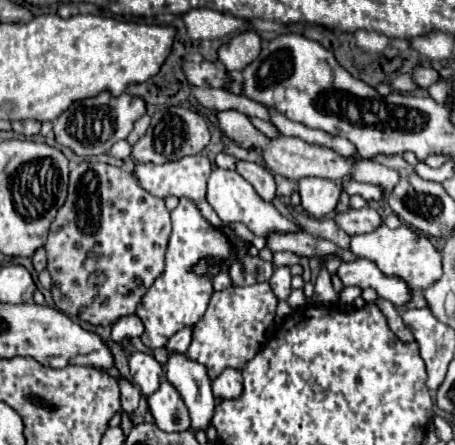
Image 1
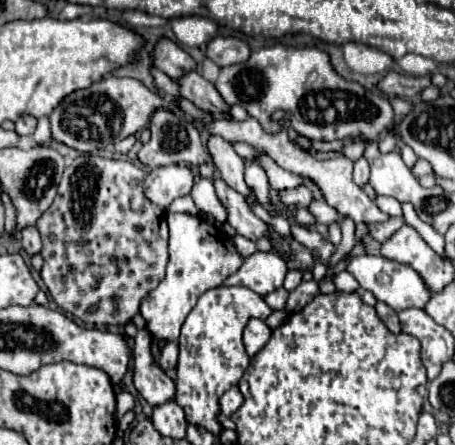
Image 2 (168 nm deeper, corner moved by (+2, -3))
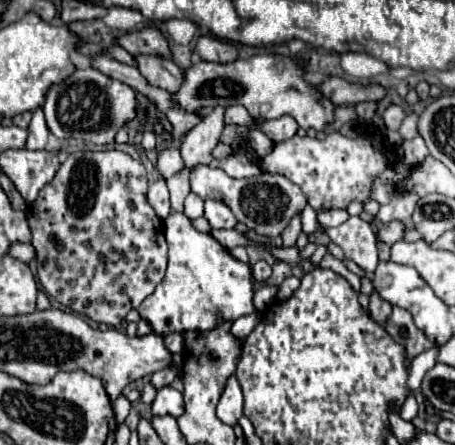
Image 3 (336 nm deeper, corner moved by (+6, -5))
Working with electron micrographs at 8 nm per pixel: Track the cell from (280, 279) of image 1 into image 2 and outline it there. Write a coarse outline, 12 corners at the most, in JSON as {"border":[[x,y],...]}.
{"border":[[256,251],[224,285],[244,285],[258,295],[282,287],[286,263]]}

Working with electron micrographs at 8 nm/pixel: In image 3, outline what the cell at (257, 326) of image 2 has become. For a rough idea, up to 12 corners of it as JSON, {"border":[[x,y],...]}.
{"border":[[184,213],[138,313],[154,333],[256,311],[250,267]]}

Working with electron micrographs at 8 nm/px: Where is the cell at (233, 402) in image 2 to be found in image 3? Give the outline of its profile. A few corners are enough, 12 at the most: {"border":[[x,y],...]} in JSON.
{"border":[[232,375],[218,403],[218,419],[236,425],[242,389]]}

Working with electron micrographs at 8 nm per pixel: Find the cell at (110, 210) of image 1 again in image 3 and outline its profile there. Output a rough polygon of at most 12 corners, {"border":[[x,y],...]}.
{"border":[[66,157],[26,213],[50,297],[120,327],[166,273],[144,165]]}

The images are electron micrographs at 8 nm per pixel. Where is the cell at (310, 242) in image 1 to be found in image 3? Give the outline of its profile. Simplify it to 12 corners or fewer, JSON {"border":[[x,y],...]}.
{"border":[[206,199],[212,229],[234,229],[238,219],[224,201]]}

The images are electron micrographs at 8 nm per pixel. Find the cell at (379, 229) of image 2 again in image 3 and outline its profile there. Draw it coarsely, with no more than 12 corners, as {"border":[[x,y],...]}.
{"border":[[404,223],[378,227],[378,241],[392,245],[404,237]]}

